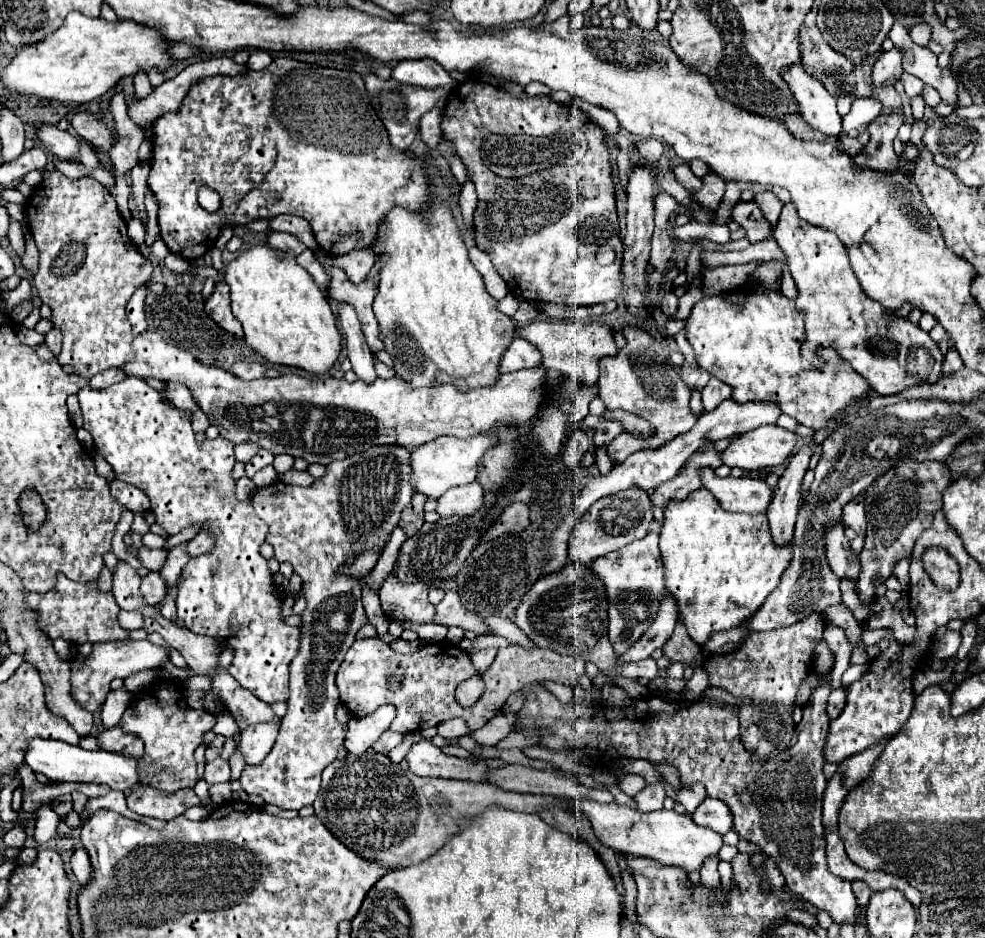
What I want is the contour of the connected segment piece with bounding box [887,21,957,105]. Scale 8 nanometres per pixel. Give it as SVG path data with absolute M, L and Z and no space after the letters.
M899 21L893 23L889 35L887 35L893 45L903 53L903 71L919 77L923 83L935 87L943 101L953 103L957 99L957 81L951 79L949 75L943 75L943 69L937 65L937 55L923 45L917 45L911 35L909 29L903 27Z

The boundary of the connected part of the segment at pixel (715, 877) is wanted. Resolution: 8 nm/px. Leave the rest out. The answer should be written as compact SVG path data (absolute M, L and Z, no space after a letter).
M707 859L705 867L701 869L701 885L707 887L709 891L717 893L719 891L719 871L717 871L719 859Z

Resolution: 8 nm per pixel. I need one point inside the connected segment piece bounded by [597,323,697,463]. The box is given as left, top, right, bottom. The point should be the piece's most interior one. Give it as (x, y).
(659, 396)

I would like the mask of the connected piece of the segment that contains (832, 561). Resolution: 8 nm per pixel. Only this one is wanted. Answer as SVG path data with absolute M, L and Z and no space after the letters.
M833 523L825 533L825 557L827 557L831 571L837 575L839 581L847 579L853 585L857 585L859 573L861 573L861 563L855 554L850 541L843 533L843 525Z

